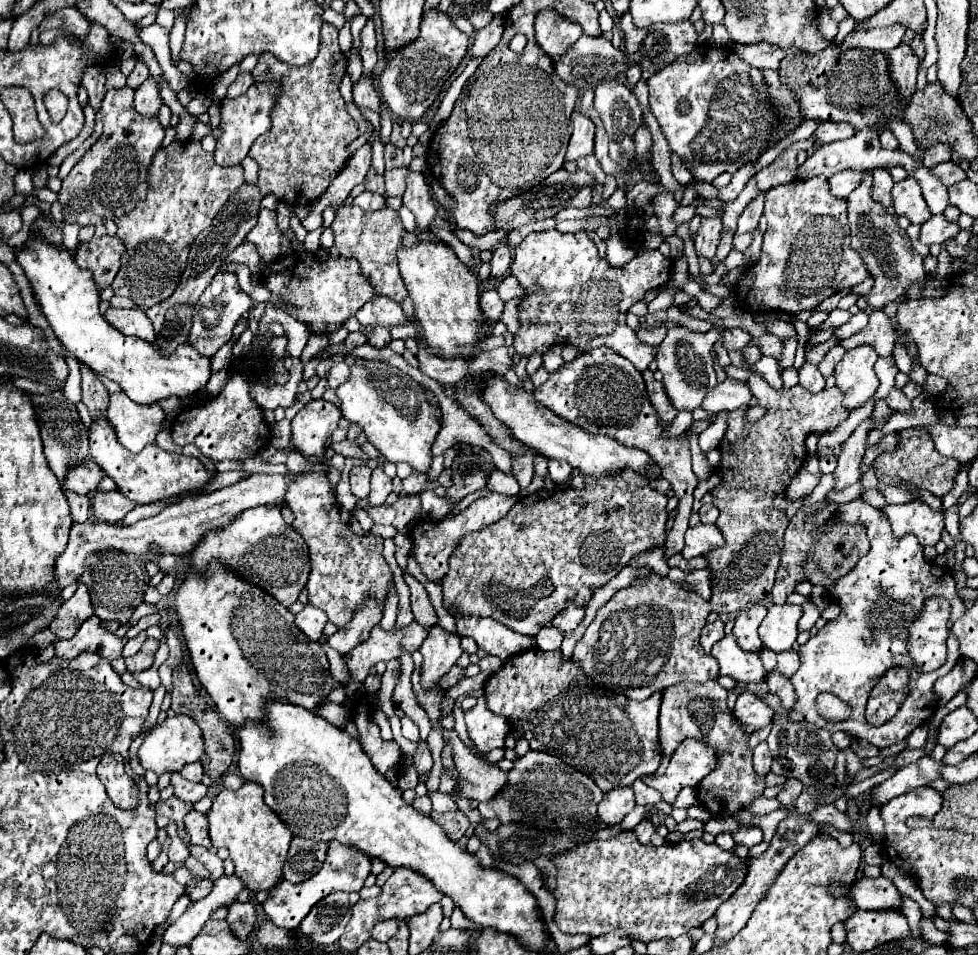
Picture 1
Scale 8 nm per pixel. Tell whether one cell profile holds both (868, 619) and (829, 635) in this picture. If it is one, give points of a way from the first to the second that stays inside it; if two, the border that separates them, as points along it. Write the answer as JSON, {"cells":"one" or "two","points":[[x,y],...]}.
{"cells":"one","points":[[848,632]]}

